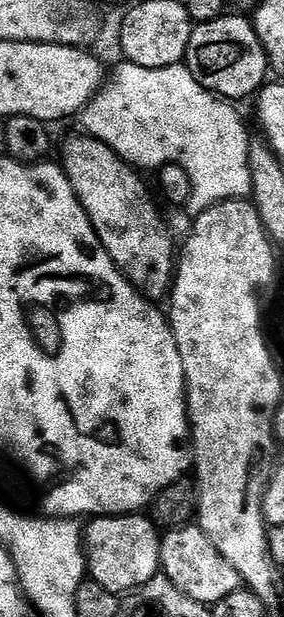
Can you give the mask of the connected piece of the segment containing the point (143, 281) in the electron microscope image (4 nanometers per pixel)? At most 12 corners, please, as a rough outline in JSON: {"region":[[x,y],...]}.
{"region":[[96,136],[61,167],[120,272],[168,295],[177,244],[138,171]]}

